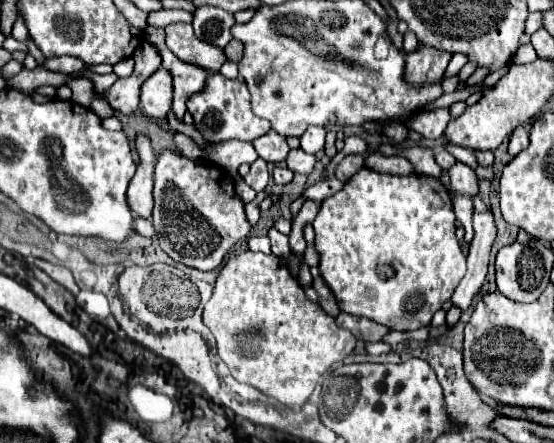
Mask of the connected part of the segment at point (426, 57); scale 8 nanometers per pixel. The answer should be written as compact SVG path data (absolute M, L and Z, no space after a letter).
M421 45L405 59L405 81L413 87L429 87L433 83L439 83L449 59L451 53Z

